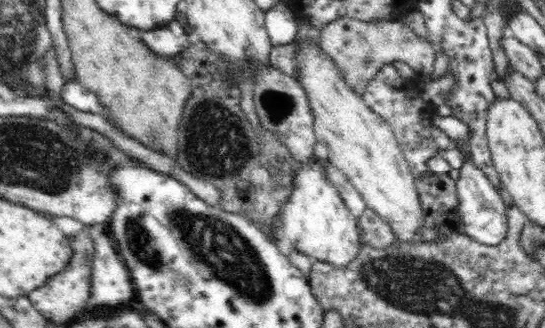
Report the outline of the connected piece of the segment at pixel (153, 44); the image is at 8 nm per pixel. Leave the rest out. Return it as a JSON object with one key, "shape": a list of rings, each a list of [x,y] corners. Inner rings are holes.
{"shape":[[[171,22],[159,29],[146,30],[139,28],[138,31],[144,45],[162,57],[174,56],[190,45],[189,34],[184,31],[182,36],[176,36],[171,30]]]}

